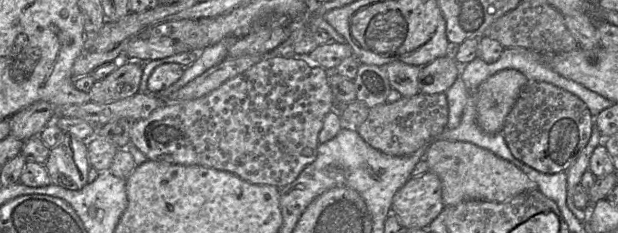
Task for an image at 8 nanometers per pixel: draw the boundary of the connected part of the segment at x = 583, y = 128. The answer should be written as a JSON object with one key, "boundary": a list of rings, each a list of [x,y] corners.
{"boundary":[[[528,82],[507,115],[502,134],[512,155],[545,174],[567,171],[592,134],[592,116],[576,95],[546,82]]]}

